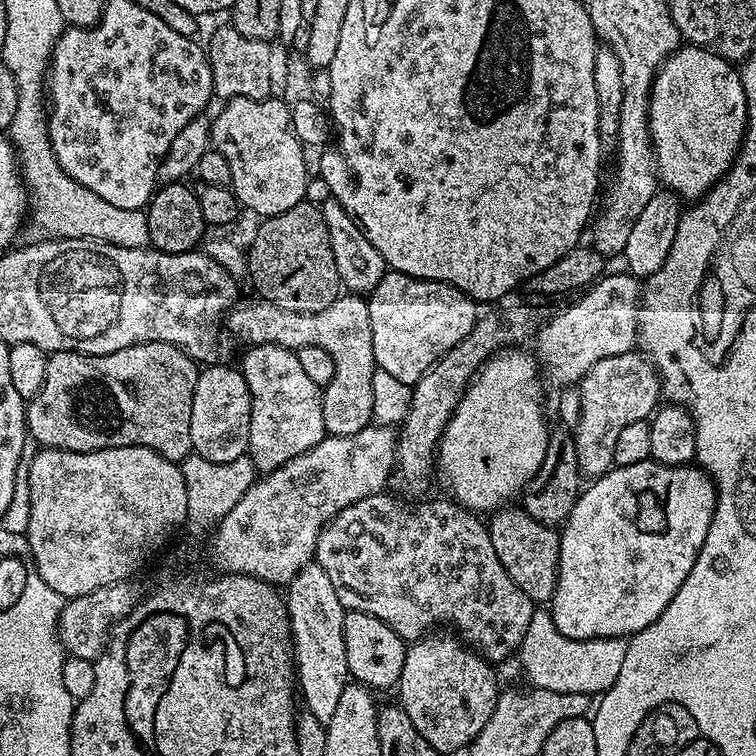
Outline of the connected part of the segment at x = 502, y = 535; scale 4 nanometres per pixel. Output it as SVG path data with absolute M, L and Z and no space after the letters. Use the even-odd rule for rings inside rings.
M520 506L501 507L491 513L487 525L490 542L494 542L494 554L498 554L498 562L506 566L506 574L514 578L514 586L518 586L518 590L522 590L522 594L526 594L526 598L530 598L533 604L547 605L558 582L559 531L538 522Z

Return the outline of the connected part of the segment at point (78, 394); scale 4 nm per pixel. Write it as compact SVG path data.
M135 344L126 350L118 350L105 356L83 356L81 352L54 352L48 357L46 366L46 382L42 382L42 390L26 404L26 432L29 437L37 440L40 448L61 448L71 452L93 452L118 446L146 446L168 460L183 461L184 455L192 452L190 442L190 406L194 406L194 386L200 377L197 361L188 356L174 344Z

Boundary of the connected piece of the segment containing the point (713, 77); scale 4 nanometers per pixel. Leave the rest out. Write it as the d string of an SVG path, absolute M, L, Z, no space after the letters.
M681 46L672 55L667 56L664 64L658 71L652 83L652 92L648 95L648 136L652 139L652 156L656 159L656 175L659 183L669 192L676 193L684 202L695 202L700 197L705 196L711 188L719 184L720 179L727 172L732 171L732 164L736 161L736 156L740 153L740 143L746 134L746 122L748 121L748 111L746 110L746 90L742 90L740 73L734 67L733 61L724 60L718 54L714 54L709 48L699 46Z

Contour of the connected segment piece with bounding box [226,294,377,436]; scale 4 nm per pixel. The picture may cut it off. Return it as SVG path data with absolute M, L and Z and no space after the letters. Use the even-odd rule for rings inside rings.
M341 294L326 310L314 314L298 314L253 298L249 304L237 303L226 317L226 328L233 332L244 346L263 344L278 338L285 348L322 346L334 362L334 378L322 389L322 422L329 436L349 436L373 423L373 379L377 370L374 358L374 334L370 334L368 301L360 294Z

